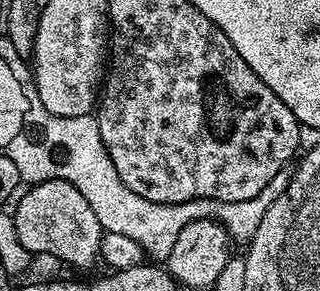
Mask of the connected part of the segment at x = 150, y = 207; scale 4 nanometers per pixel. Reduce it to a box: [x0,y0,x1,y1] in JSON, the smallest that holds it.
[21,113,292,260]

